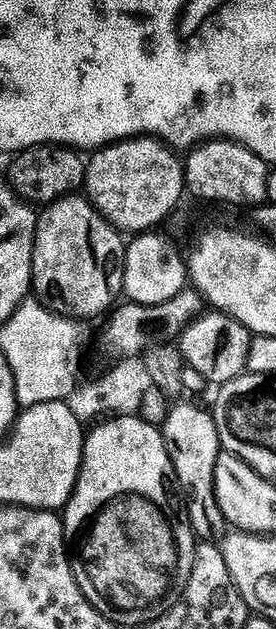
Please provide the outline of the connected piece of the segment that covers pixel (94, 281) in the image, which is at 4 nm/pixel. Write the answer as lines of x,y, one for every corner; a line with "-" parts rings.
81,193
51,202
38,215
34,241
32,290
37,301
67,318
100,317
123,293
126,248
122,231
108,224

